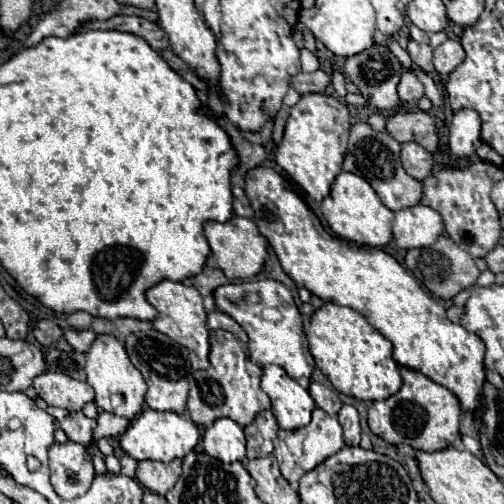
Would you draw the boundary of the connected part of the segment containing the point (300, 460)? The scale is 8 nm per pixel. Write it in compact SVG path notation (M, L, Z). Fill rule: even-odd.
M322 409L312 411L312 421L296 431L278 431L278 437L274 441L274 455L280 463L280 471L286 481L296 483L300 477L308 471L312 471L316 465L320 465L324 459L328 459L332 453L340 451L344 447L344 437L342 437L342 427L336 421L336 417L330 417Z

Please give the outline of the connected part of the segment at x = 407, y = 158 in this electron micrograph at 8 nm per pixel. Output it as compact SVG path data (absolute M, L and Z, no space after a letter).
M404 143L402 145L402 165L408 175L418 181L424 181L432 171L432 155L418 143Z

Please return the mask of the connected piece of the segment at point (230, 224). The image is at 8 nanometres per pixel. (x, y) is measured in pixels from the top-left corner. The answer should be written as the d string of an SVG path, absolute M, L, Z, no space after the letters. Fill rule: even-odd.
M232 217L226 223L216 223L216 221L208 221L204 225L204 233L206 239L210 243L212 255L218 263L218 267L224 271L224 275L228 279L250 279L254 275L258 275L258 271L264 265L264 257L266 257L266 239L258 233L258 227L252 219L246 217Z

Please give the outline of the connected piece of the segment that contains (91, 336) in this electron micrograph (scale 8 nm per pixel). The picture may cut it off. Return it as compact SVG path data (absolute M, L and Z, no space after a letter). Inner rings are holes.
M66 329L66 331L64 331L64 337L66 337L66 341L68 341L76 351L88 353L88 349L92 347L92 341L96 339L96 333L90 331L90 329L86 329L86 331Z

